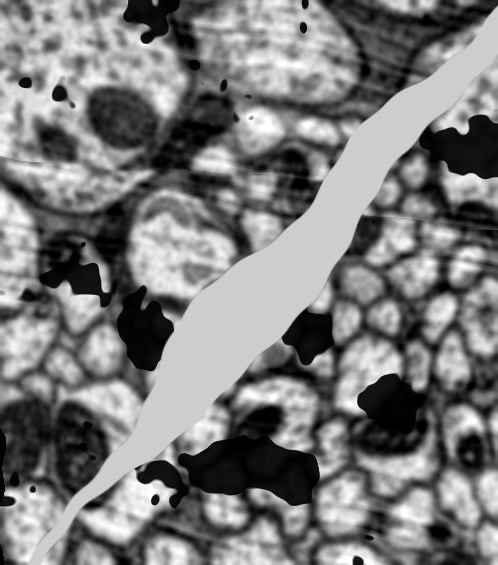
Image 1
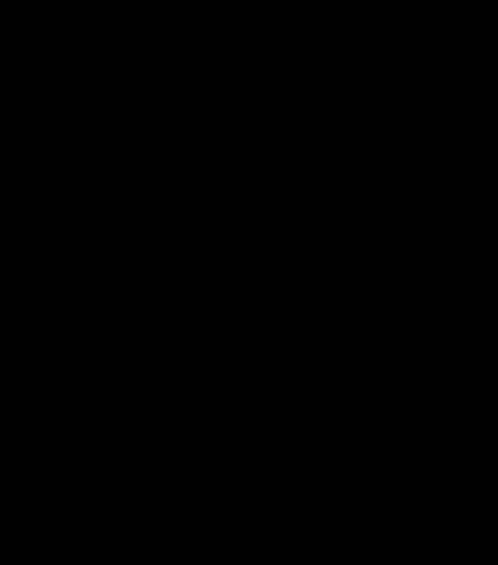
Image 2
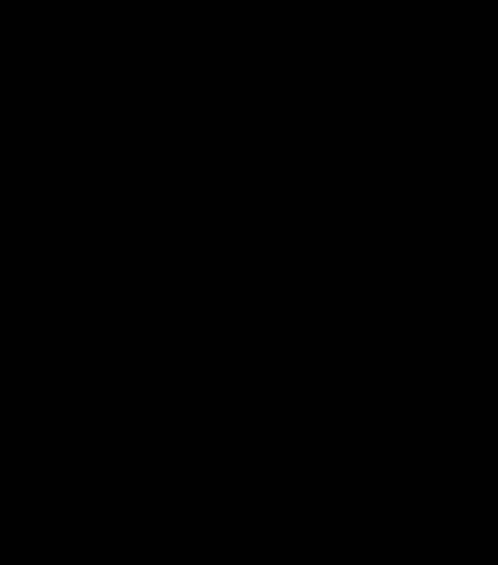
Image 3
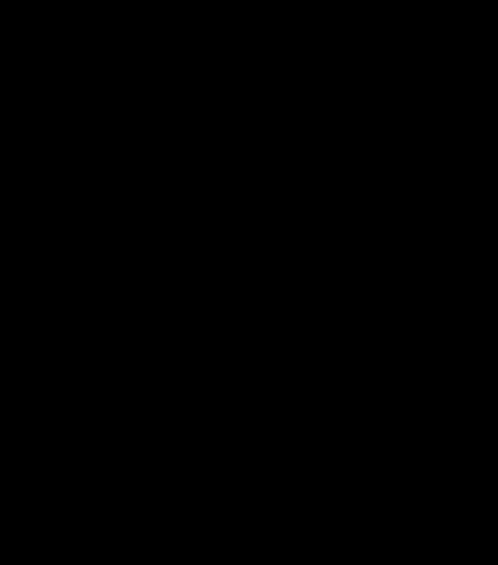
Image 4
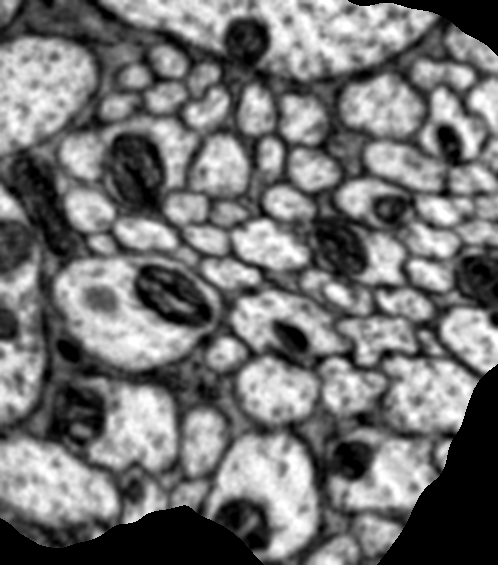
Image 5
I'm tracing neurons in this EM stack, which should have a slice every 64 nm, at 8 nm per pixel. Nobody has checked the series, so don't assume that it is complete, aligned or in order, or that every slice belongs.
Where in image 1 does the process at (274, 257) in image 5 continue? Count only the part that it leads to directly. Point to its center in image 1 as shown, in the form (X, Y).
(370, 376)

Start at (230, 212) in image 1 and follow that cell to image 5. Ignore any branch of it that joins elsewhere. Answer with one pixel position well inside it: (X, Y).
(106, 244)

